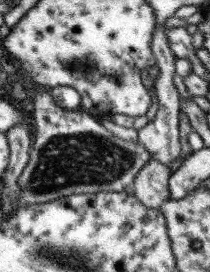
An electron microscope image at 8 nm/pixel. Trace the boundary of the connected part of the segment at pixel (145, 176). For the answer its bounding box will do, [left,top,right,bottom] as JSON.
[133,158,172,208]

